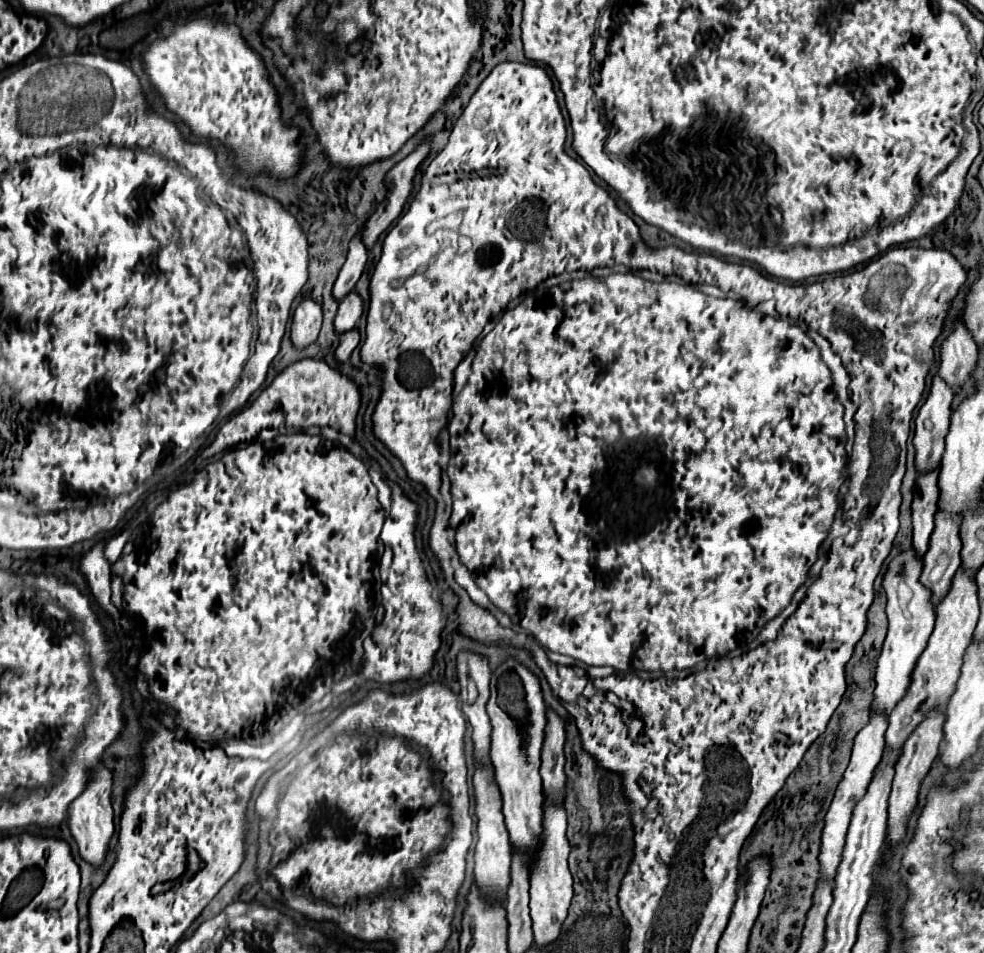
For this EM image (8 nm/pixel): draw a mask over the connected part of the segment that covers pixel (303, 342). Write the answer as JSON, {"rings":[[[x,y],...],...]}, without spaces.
{"rings":[[[305,299],[293,313],[291,321],[291,343],[297,349],[305,349],[317,341],[321,329],[321,307],[313,299]]]}

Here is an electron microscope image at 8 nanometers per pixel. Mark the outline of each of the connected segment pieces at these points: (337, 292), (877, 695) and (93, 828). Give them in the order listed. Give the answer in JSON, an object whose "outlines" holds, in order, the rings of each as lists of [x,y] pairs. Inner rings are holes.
{"outlines":[[[[355,235],[355,239],[349,243],[347,261],[345,261],[343,269],[339,271],[339,277],[337,277],[333,291],[331,291],[335,301],[341,301],[347,293],[351,293],[355,289],[355,283],[359,281],[361,271],[365,267],[365,261],[367,261],[367,249],[363,247],[359,235]]],[[[901,551],[889,565],[889,571],[885,573],[883,579],[883,589],[887,591],[887,617],[889,617],[889,633],[887,639],[883,643],[883,651],[877,663],[877,671],[875,671],[875,691],[873,691],[873,701],[869,705],[869,715],[885,715],[889,717],[891,711],[895,709],[895,705],[907,695],[907,689],[911,685],[911,673],[915,669],[915,663],[919,659],[919,655],[923,653],[923,649],[927,647],[927,639],[933,631],[933,623],[935,623],[935,611],[931,611],[931,607],[927,607],[927,591],[923,591],[923,587],[919,587],[919,571],[921,567],[921,559],[919,563],[915,563],[915,553],[909,551]]],[[[99,767],[87,785],[87,789],[71,803],[69,807],[69,829],[73,839],[77,841],[77,849],[83,861],[87,861],[91,867],[99,869],[105,863],[109,841],[113,837],[115,825],[113,825],[113,807],[111,807],[111,787],[113,787],[113,775],[109,769]]]]}

